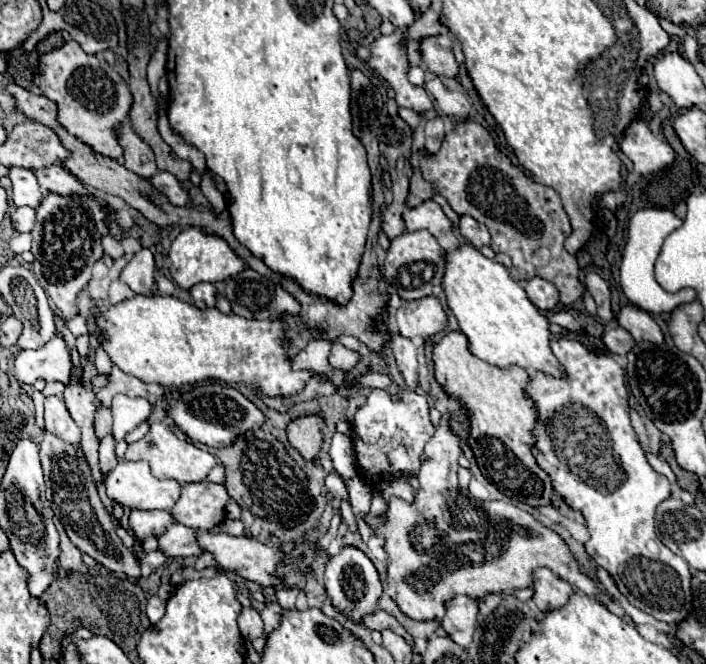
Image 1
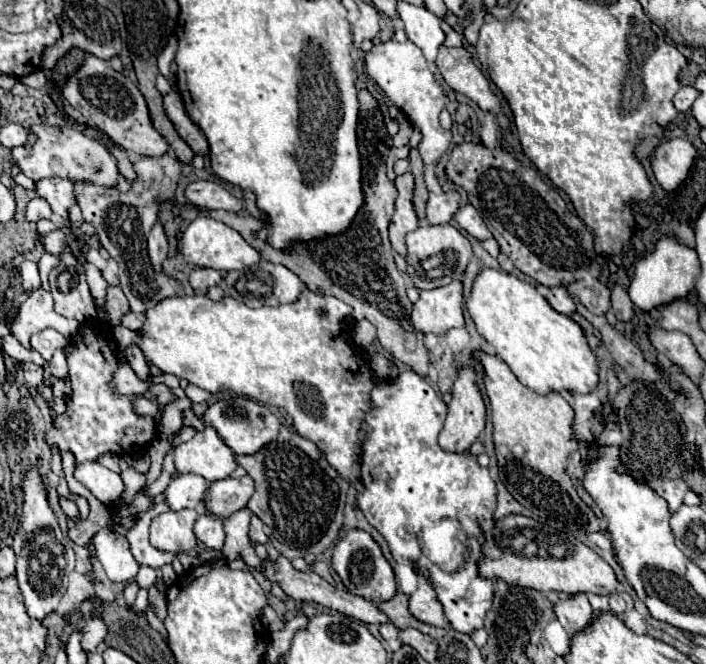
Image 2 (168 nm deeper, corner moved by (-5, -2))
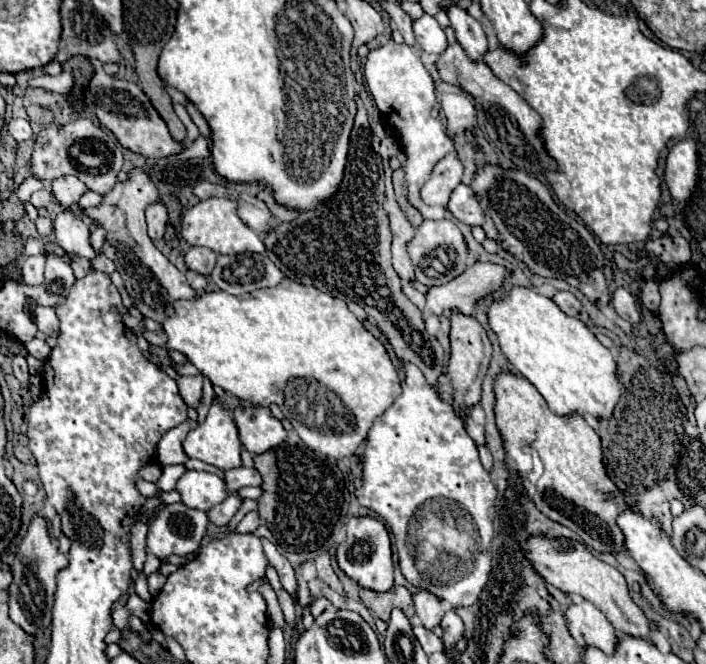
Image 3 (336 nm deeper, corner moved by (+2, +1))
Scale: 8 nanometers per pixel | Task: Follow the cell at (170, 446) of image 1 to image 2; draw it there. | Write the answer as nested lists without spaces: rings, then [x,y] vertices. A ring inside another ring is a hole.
[[[205,427],[205,431],[195,433],[193,439],[179,443],[173,451],[173,463],[181,475],[195,473],[207,481],[225,479],[237,467],[235,453],[211,427]]]

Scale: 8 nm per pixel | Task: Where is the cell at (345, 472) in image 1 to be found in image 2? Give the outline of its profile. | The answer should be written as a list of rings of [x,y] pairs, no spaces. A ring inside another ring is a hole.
[[[305,289],[295,303],[259,309],[251,309],[233,297],[221,301],[211,301],[205,295],[169,297],[143,313],[137,347],[143,351],[149,365],[209,393],[235,391],[237,395],[243,393],[265,405],[283,407],[295,419],[297,433],[319,445],[329,465],[333,465],[343,479],[357,481],[361,477],[359,429],[369,411],[369,391],[373,389],[375,375],[367,361],[349,345],[349,315],[351,307],[347,303],[335,297],[315,295],[309,289]]]

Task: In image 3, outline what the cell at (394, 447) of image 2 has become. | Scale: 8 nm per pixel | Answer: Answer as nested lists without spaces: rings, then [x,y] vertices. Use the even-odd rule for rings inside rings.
[[[406,362],[404,372],[406,380],[402,384],[402,394],[382,416],[378,416],[378,420],[374,420],[374,426],[368,432],[368,442],[362,454],[364,478],[362,488],[356,490],[356,498],[362,506],[374,510],[380,520],[390,526],[398,550],[400,570],[408,582],[412,562],[420,574],[422,590],[430,590],[454,608],[470,606],[474,600],[478,600],[490,576],[496,488],[490,480],[490,474],[480,464],[476,444],[464,430],[464,420],[460,420],[454,408],[446,404],[426,382],[418,366]]]

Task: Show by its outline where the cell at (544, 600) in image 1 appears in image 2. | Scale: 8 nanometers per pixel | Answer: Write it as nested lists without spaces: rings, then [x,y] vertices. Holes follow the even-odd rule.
[[[575,593],[565,601],[553,603],[553,611],[569,633],[577,633],[593,621],[593,607],[589,605],[585,593]]]

